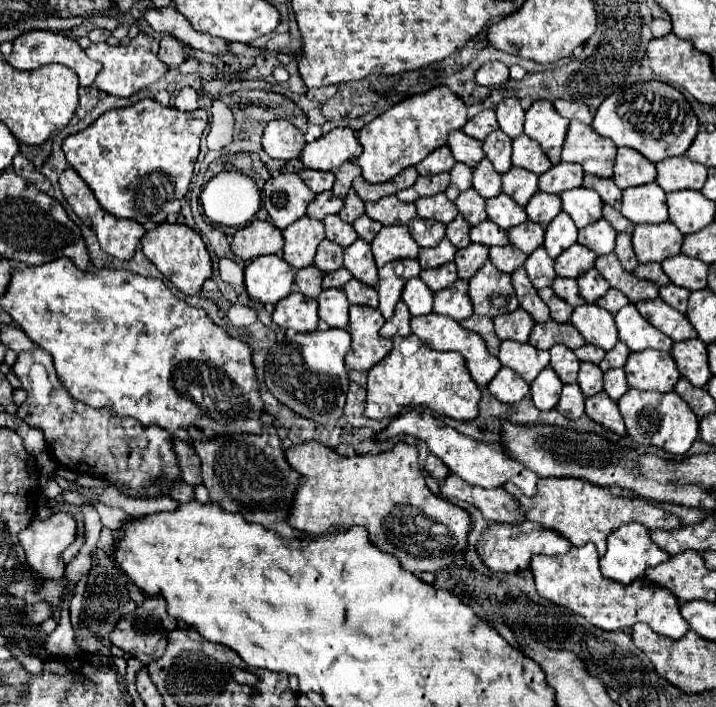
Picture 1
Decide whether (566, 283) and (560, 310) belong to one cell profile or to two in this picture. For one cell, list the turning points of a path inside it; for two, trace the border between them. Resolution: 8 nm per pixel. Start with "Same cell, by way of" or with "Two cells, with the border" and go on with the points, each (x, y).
Two cells, with the border (551, 287), (556, 296), (565, 300), (573, 308)

